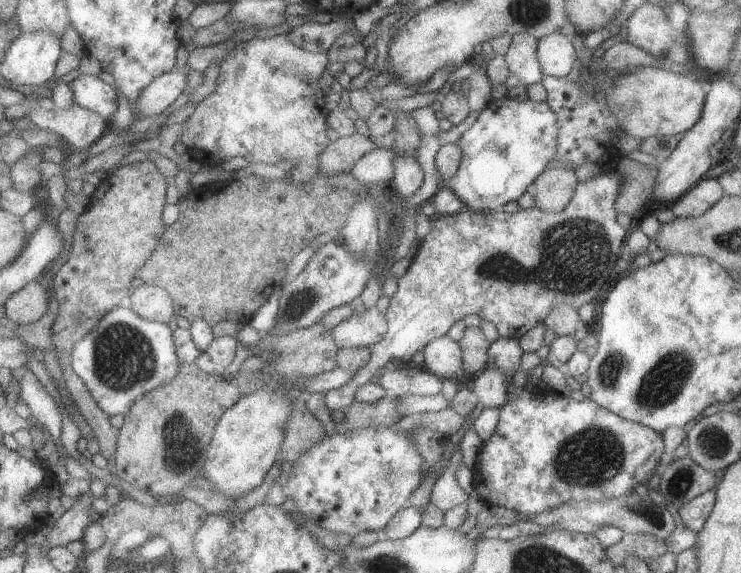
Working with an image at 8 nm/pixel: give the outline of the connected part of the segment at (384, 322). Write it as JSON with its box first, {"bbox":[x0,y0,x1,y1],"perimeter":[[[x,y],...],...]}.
{"bbox":[334,308,390,349],"perimeter":[[[372,308],[363,314],[355,314],[342,322],[334,331],[337,344],[342,349],[353,347],[374,347],[389,335],[390,322],[388,316]]]}

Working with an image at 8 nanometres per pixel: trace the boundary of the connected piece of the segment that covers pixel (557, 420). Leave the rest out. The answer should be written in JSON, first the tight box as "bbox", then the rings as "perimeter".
{"bbox":[474,385,665,518],"perimeter":[[[510,385],[509,400],[503,407],[501,424],[498,426],[498,432],[492,436],[492,439],[489,442],[484,443],[484,449],[481,452],[483,460],[481,464],[479,464],[480,466],[476,472],[474,472],[474,483],[485,504],[506,507],[507,509],[517,511],[520,514],[520,517],[527,518],[530,514],[536,515],[545,511],[550,511],[570,500],[598,501],[603,500],[604,498],[608,499],[630,495],[634,492],[633,489],[636,483],[648,484],[656,470],[656,466],[658,466],[658,463],[660,462],[664,447],[665,444],[662,435],[654,433],[650,428],[642,427],[640,424],[628,421],[627,419],[600,407],[589,397],[582,402],[578,402],[570,397],[564,397],[553,391],[536,392],[536,394],[534,394],[534,392],[530,390],[530,387],[514,388]]]}

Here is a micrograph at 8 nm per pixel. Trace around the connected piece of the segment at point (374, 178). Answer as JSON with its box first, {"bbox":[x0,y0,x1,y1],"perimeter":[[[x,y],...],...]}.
{"bbox":[352,147,396,187],"perimeter":[[[394,147],[391,149],[378,148],[375,152],[360,160],[352,174],[366,186],[380,184],[387,187],[395,179],[396,156]]]}

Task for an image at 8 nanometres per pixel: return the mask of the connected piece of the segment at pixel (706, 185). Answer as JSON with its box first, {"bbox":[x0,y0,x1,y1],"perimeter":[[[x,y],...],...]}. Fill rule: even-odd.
{"bbox":[672,179,725,217],"perimeter":[[[717,179],[701,180],[672,206],[676,217],[700,217],[725,196]]]}

